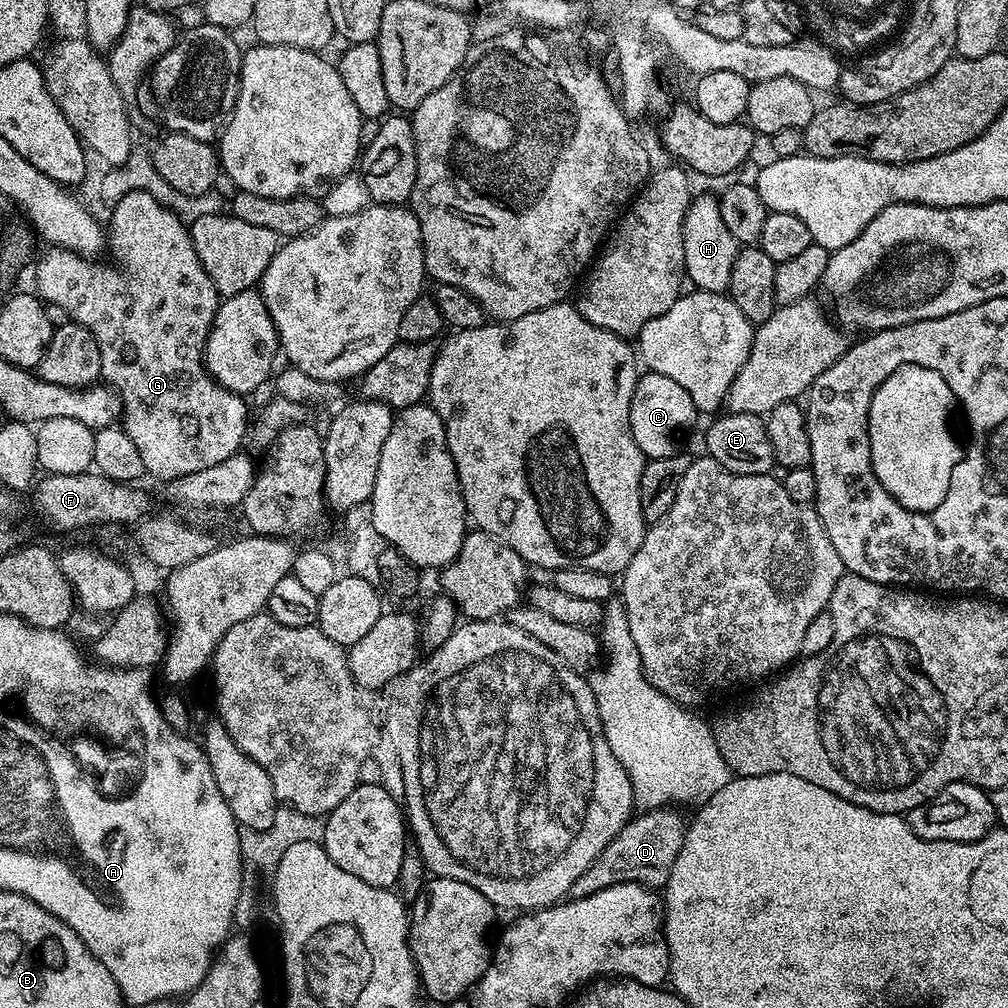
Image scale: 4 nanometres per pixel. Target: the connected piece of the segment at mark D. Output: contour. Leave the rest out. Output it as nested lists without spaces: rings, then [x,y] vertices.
[[[675,807],[651,808],[633,815],[623,830],[602,850],[602,854],[574,882],[571,895],[573,897],[589,896],[598,890],[606,890],[606,886],[615,884],[642,884],[653,890],[663,889],[670,878],[670,870],[674,870],[674,862],[678,862],[678,850],[682,850],[682,842],[686,831],[686,820],[679,816]]]

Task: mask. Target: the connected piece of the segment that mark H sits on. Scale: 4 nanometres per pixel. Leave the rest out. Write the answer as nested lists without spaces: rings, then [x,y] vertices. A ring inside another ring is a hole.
[[[693,195],[684,215],[684,270],[687,279],[691,283],[693,280],[699,291],[727,293],[737,253],[734,234],[730,234],[730,230],[726,230],[726,222],[722,222],[719,199],[715,195]]]

